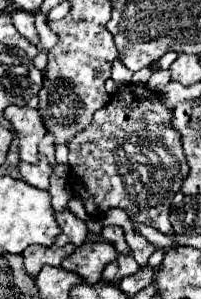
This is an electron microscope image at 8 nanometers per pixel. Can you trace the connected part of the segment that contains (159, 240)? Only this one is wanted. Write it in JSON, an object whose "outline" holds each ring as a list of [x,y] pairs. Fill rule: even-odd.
{"outline":[[[130,218],[130,222],[132,222],[132,228],[134,228],[140,236],[148,238],[154,246],[158,246],[158,248],[174,248],[174,246],[176,246],[176,242],[172,240],[172,236],[166,236],[166,234],[158,232],[156,228],[150,228],[150,226],[138,224],[138,222],[134,222],[132,218]]]}

